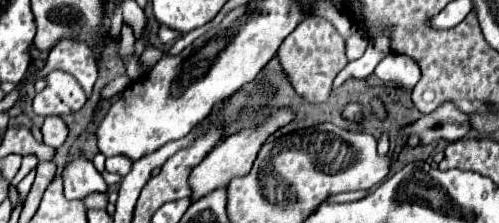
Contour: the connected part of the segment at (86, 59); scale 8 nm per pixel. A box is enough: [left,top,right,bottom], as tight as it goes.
[31,39,96,97]

